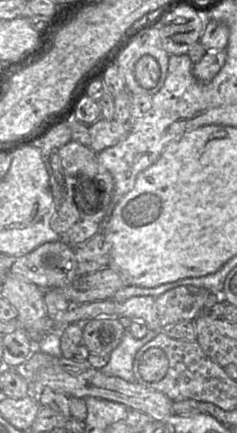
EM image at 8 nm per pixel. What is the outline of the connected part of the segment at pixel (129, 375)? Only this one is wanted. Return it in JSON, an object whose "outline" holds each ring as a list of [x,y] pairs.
{"outline":[[[126,327],[121,342],[109,353],[109,362],[100,370],[108,376],[117,376],[128,382],[136,382],[133,373],[135,355],[143,345],[159,333],[160,330],[148,330],[143,338],[137,339],[131,334],[129,327]]]}

